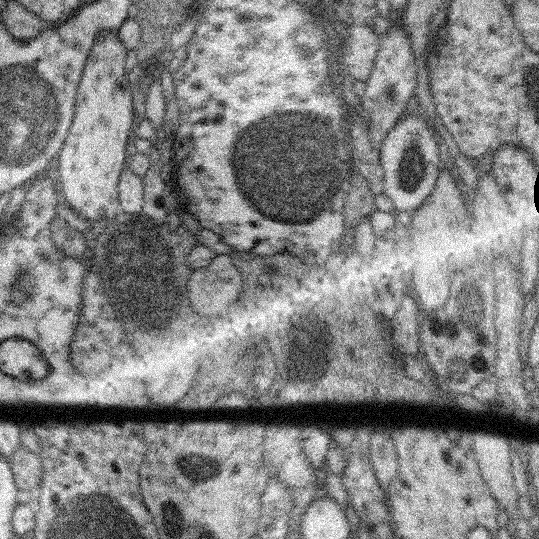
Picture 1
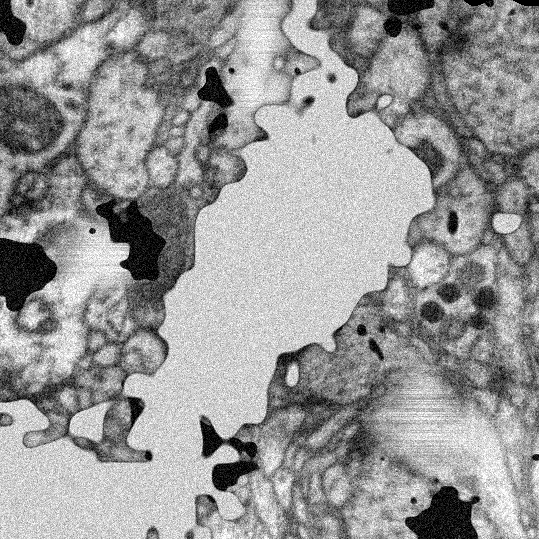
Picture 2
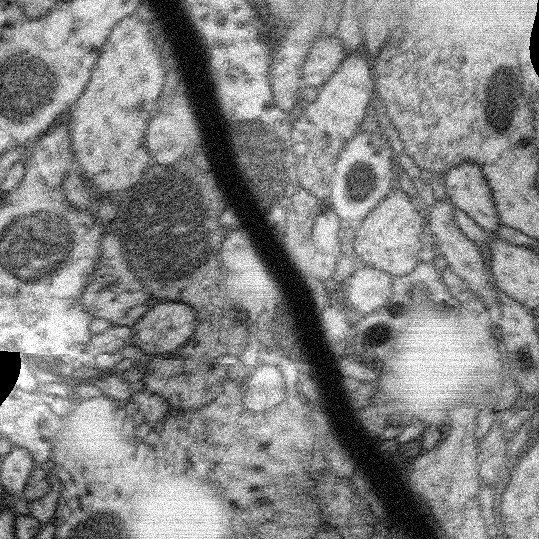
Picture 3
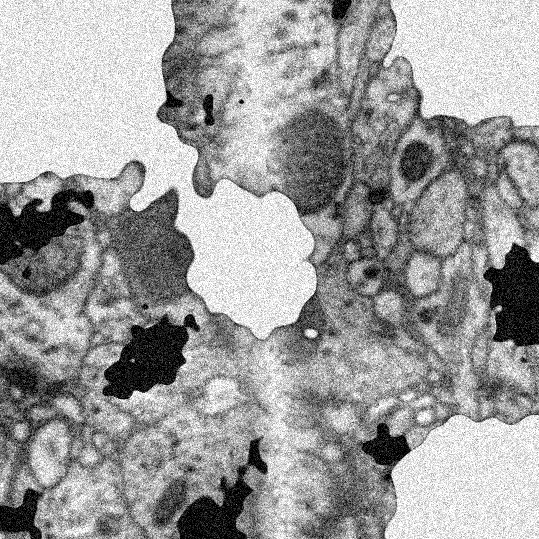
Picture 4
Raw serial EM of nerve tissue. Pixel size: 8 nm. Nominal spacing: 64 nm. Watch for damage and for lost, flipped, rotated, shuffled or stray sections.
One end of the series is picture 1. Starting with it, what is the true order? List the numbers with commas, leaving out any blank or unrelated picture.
1, 2, 3, 4

